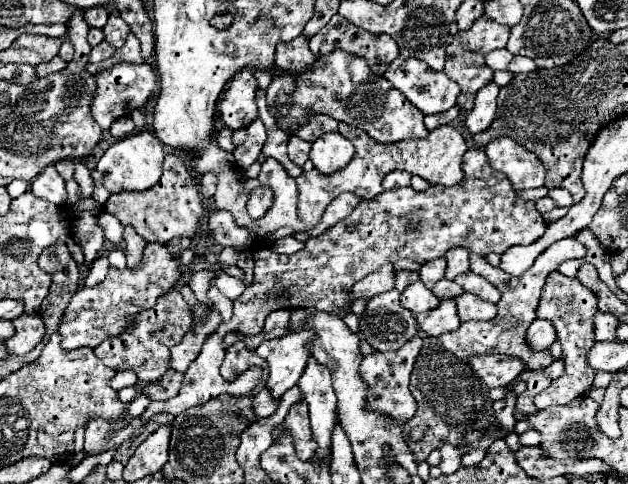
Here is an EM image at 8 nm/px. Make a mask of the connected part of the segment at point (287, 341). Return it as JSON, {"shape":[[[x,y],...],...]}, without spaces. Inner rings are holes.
{"shape":[[[307,329],[291,331],[281,339],[263,341],[255,349],[255,353],[269,363],[267,389],[275,401],[279,401],[287,389],[297,385],[299,377],[303,375],[307,359],[311,357],[309,343],[313,337],[315,333]]]}

